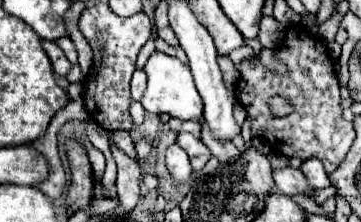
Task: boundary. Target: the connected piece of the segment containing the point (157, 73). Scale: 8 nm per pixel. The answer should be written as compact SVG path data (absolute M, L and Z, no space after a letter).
M153 52L145 64L145 72L147 72L147 90L141 98L141 104L147 112L169 114L179 120L201 120L203 100L199 96L199 92L195 90L193 76L191 76L191 70L187 64L183 64L181 60L177 60L173 56L167 56L163 52Z

